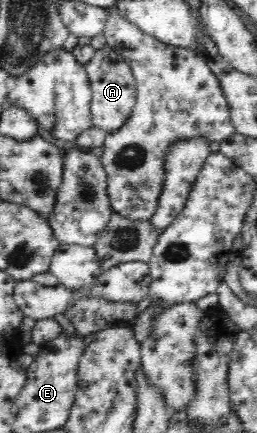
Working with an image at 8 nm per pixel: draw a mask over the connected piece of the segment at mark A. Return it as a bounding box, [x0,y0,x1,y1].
[85,45,136,133]

